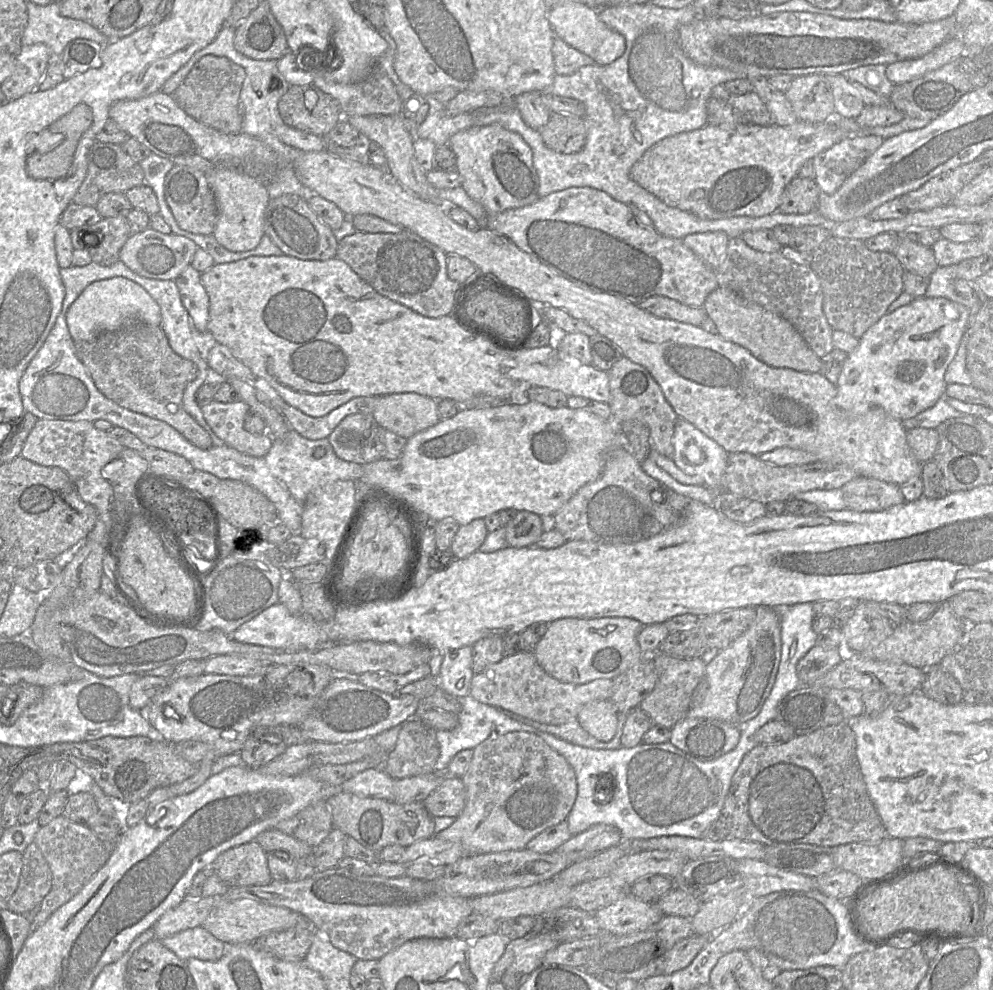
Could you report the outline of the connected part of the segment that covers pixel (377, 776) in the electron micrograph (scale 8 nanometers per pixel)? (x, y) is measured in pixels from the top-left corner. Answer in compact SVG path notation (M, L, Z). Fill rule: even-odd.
M368 769L346 780L341 790L361 797L393 801L394 783L395 780L382 769Z

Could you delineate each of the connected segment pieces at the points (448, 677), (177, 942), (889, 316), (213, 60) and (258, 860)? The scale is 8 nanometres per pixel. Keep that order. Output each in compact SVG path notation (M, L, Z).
M463 646L442 653L443 661L438 675L438 687L455 697L468 695L474 675L472 646Z
M203 926L180 931L162 939L161 942L184 961L190 958L217 961L228 947Z
M921 297L885 314L859 339L857 348L842 363L836 383L836 406L847 414L859 416L874 407L881 407L895 419L905 421L933 406L945 397L945 372L954 359L970 323L971 311L946 298Z
M206 55L191 69L171 96L186 114L222 133L242 131L240 92L246 77L244 68L227 57Z
M253 840L226 850L210 866L229 888L265 885L273 880L267 858L268 854Z

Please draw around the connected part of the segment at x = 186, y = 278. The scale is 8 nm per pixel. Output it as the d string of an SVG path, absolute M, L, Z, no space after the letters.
M189 264L174 281L193 326L199 332L207 332L209 296L201 282L201 273Z

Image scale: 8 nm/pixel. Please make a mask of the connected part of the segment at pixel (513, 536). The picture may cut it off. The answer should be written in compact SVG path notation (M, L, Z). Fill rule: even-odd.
M526 510L518 511L505 528L508 546L515 548L533 545L543 533L541 517Z

